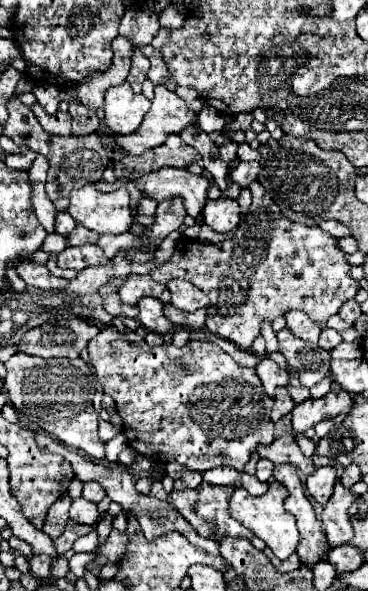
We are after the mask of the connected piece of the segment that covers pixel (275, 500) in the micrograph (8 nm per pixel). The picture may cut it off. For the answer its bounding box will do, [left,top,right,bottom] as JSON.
[230,481,300,557]

